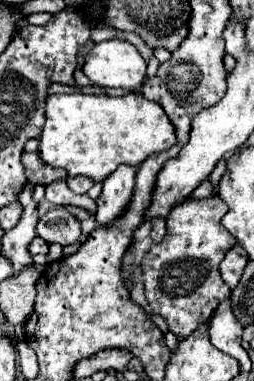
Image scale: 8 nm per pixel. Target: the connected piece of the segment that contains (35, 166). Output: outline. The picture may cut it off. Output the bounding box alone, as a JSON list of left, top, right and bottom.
[23,154,67,186]

